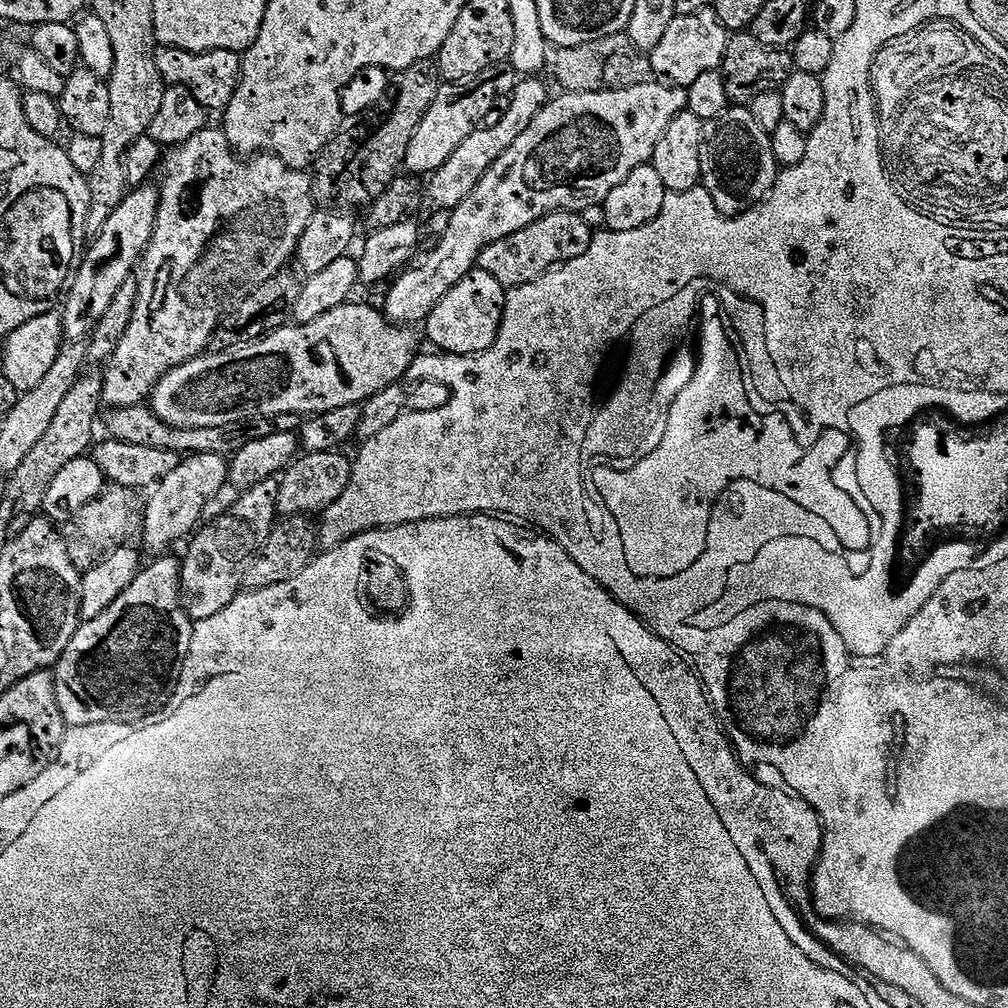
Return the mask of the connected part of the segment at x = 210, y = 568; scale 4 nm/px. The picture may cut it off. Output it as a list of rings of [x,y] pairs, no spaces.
[[[276,478],[263,480],[255,484],[253,488],[243,489],[238,502],[231,504],[227,510],[221,511],[224,513],[217,520],[210,521],[208,525],[205,523],[191,537],[190,543],[192,545],[189,546],[184,561],[178,564],[178,587],[180,590],[180,602],[184,605],[193,621],[205,620],[216,614],[218,610],[224,610],[230,602],[234,602],[236,596],[240,595],[245,587],[244,574],[248,571],[249,564],[256,559],[257,552],[264,547],[268,535],[278,523],[276,499],[278,498],[279,489],[280,480]]]

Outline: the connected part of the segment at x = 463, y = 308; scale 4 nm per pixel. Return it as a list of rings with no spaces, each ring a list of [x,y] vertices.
[[[469,272],[428,315],[426,327],[429,338],[440,347],[437,349],[448,354],[471,356],[473,352],[485,352],[500,333],[500,323],[504,320],[505,295],[506,289],[500,285],[498,278],[494,278],[489,272]]]

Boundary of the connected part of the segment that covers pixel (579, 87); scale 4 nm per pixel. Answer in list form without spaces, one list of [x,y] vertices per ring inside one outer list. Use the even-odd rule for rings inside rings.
[[[627,33],[590,38],[578,46],[555,47],[548,56],[547,65],[552,68],[563,91],[597,92],[609,87],[628,88],[643,83],[651,73],[651,59],[634,46]]]

